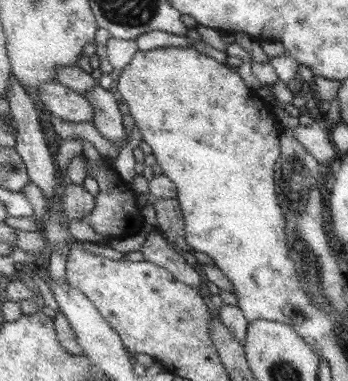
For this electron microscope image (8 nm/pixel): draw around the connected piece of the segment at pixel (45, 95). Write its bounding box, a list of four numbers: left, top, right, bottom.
[37,80,93,123]

